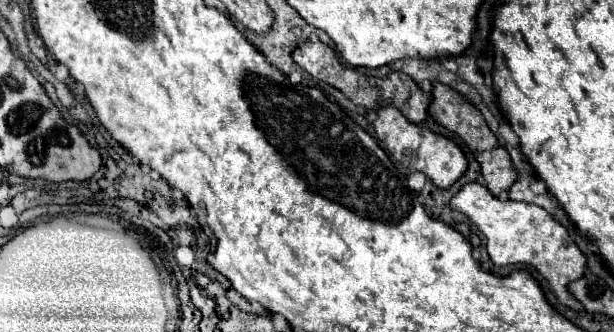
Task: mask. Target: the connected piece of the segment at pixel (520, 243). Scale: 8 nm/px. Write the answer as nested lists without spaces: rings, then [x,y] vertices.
[[[472,181],[466,183],[448,203],[452,211],[458,211],[466,215],[486,237],[486,251],[494,265],[530,265],[536,267],[536,271],[548,281],[556,301],[560,305],[566,305],[574,311],[584,311],[584,307],[568,295],[566,285],[570,281],[580,279],[586,271],[586,257],[576,247],[576,243],[570,239],[568,231],[552,219],[550,213],[546,213],[538,205],[528,203],[516,203],[516,201],[500,201],[494,197],[484,185]]]

